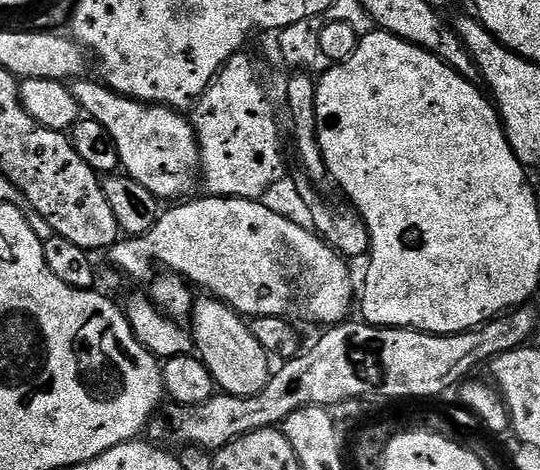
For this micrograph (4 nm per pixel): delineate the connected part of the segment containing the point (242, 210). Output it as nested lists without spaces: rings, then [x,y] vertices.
[[[198,198],[167,206],[170,208],[159,214],[156,225],[152,225],[147,235],[126,237],[115,243],[108,251],[111,265],[119,267],[128,278],[146,285],[156,274],[154,262],[163,263],[165,270],[175,271],[199,292],[227,303],[243,317],[285,316],[289,307],[302,303],[307,317],[314,323],[337,325],[351,318],[350,306],[356,303],[356,287],[354,291],[350,280],[351,264],[321,235],[309,226],[301,227],[294,219],[285,219],[280,212],[256,199]]]

